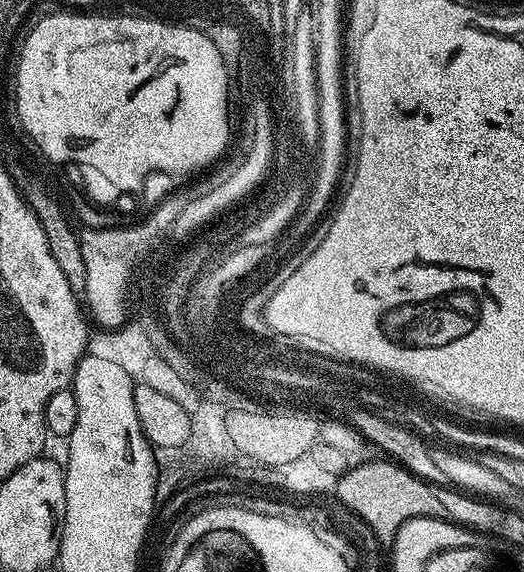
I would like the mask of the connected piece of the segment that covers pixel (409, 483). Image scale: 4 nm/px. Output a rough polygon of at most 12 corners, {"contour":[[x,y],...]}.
{"contour":[[359,461],[343,477],[342,498],[393,543],[420,518],[414,477],[405,466]]}

